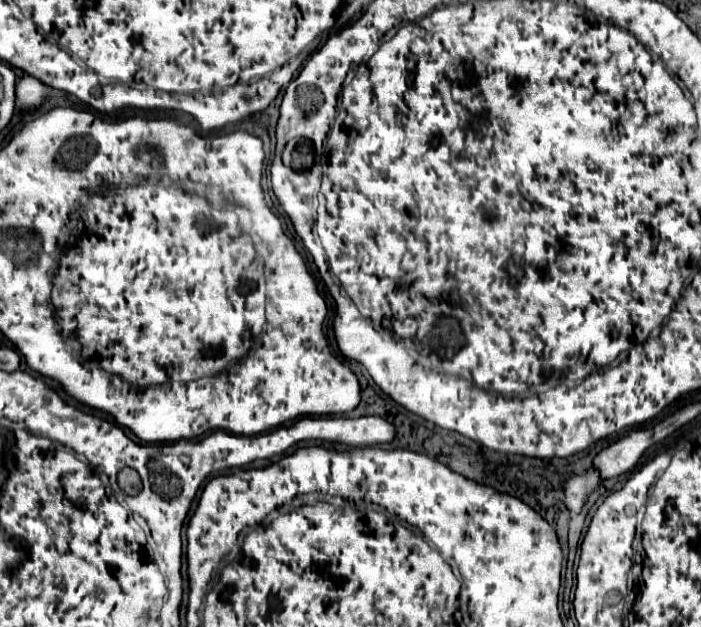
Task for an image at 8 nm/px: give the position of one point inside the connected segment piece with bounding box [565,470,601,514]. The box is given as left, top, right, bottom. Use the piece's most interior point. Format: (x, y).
(577, 489)

